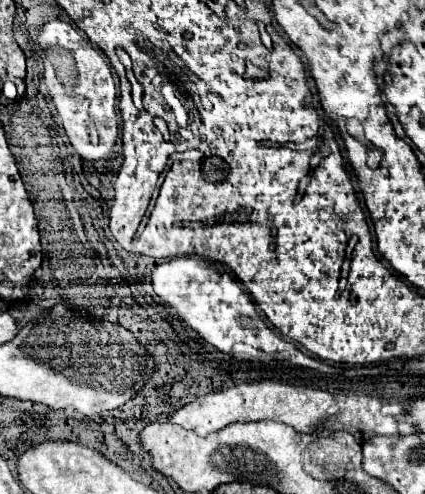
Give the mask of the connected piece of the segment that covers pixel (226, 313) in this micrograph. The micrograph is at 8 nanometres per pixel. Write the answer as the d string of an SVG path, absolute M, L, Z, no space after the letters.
M171 258L159 264L151 274L155 294L177 312L177 316L191 326L205 342L217 350L247 362L289 360L295 366L313 368L325 372L325 362L303 354L293 342L285 342L281 336L269 330L259 318L251 296L245 288L221 266L205 258Z

